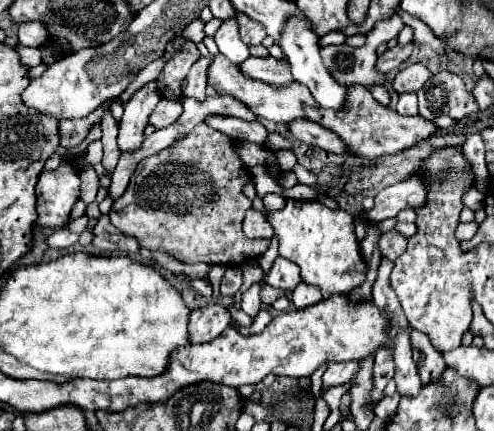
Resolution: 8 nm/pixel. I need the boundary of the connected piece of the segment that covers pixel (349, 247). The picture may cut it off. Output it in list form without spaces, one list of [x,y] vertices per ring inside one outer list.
[[[286,199],[286,205],[278,211],[268,211],[266,221],[272,225],[278,239],[278,253],[288,261],[300,267],[302,281],[320,287],[322,297],[330,297],[334,293],[348,293],[364,281],[366,265],[360,255],[360,247],[354,235],[354,217],[342,209],[330,209],[322,201],[302,201],[302,199]]]

